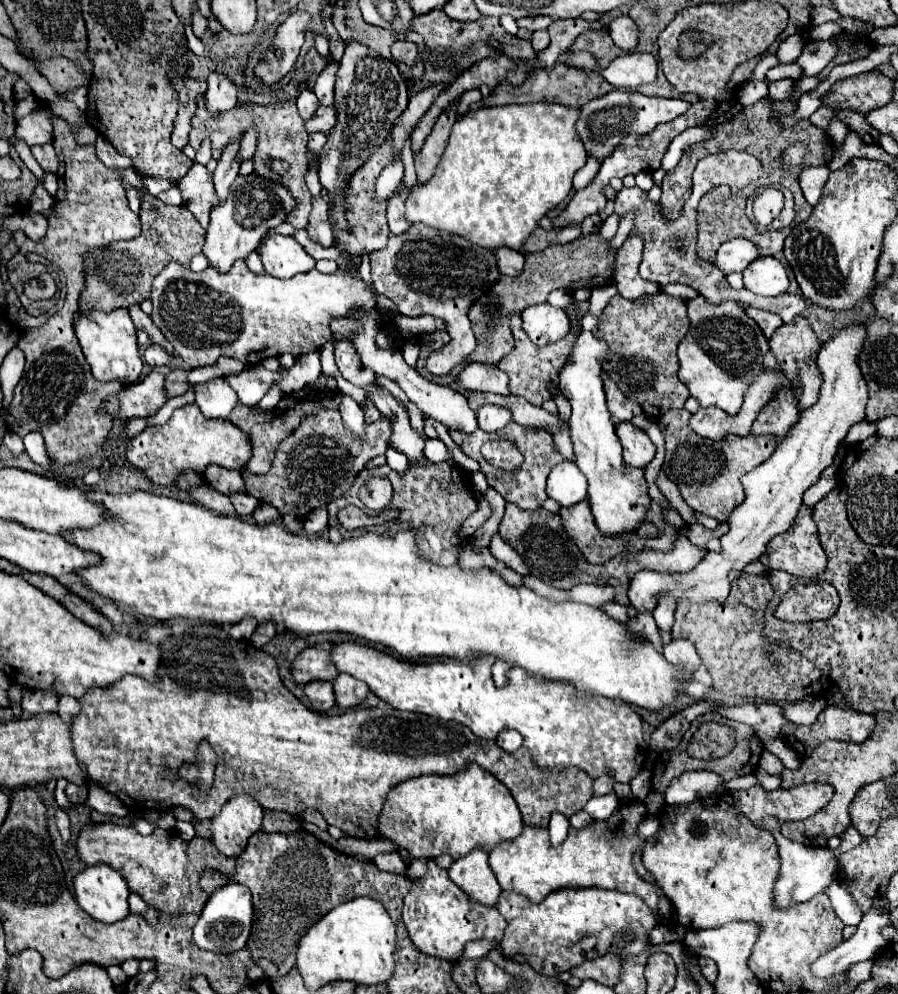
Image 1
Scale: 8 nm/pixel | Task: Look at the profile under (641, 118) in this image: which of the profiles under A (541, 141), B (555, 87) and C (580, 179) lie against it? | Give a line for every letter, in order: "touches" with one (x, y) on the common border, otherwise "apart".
A: touches (579, 135)
B: touches (598, 97)
C: touches (595, 157)

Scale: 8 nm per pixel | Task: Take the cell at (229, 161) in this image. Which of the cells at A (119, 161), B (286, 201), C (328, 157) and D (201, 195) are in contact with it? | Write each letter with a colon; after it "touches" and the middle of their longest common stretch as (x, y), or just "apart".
A: apart
B: touches (229, 191)
C: apart
D: touches (213, 188)

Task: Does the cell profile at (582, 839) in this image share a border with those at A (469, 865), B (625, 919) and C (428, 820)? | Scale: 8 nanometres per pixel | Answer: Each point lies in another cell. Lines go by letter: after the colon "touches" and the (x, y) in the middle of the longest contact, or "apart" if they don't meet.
A: touches (493, 873)
B: touches (584, 887)
C: touches (507, 839)

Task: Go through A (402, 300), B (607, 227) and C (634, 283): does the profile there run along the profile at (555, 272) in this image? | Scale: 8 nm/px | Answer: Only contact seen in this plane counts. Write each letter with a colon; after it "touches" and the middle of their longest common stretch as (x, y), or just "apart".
A: touches (471, 324)
B: touches (601, 237)
C: touches (612, 266)

